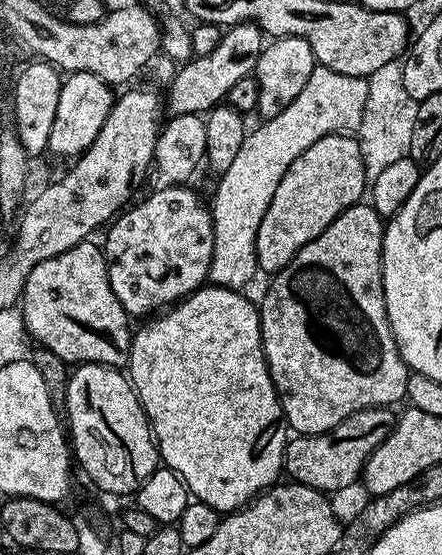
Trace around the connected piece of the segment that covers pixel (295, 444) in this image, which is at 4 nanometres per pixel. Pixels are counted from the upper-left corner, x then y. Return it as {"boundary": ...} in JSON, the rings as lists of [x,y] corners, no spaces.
{"boundary":[[[390,407],[361,409],[327,433],[291,436],[286,442],[285,476],[299,485],[319,489],[327,495],[334,494],[338,488],[346,487],[361,478],[366,460],[376,451],[376,447],[380,447],[380,443],[384,443],[384,439],[388,439],[395,420],[395,410]]]}

